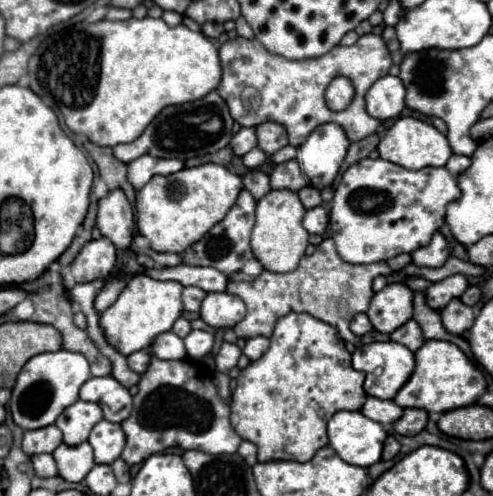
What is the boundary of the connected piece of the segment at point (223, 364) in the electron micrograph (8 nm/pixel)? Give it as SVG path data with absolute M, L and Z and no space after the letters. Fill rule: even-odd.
M223 342L219 354L215 356L215 362L217 362L217 370L219 372L227 372L231 368L237 366L237 360L241 356L241 348L237 344L231 344L231 342Z

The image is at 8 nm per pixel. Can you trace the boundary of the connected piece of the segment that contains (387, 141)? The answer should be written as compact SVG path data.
M399 118L381 138L379 142L379 156L393 164L399 164L409 170L421 170L427 166L445 166L447 158L451 156L451 146L447 138L429 122L417 118Z

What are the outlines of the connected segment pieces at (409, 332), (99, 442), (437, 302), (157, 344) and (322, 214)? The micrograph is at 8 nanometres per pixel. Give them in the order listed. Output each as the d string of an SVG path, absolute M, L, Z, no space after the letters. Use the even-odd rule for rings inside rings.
M409 320L403 326L399 326L395 332L391 332L391 340L407 346L411 352L417 352L425 342L423 332L415 320Z
M101 420L91 430L89 444L95 450L97 464L111 464L113 460L117 460L121 456L121 450L125 446L125 434L121 430L121 424Z
M455 274L449 276L441 282L435 282L425 294L427 294L427 304L435 310L441 310L443 306L447 306L453 298L459 298L465 290L467 290L467 278L463 274Z
M175 332L159 334L149 346L149 354L153 354L159 360L183 360L187 356L185 344Z
M317 206L317 208L311 208L307 210L305 218L303 218L303 226L309 234L321 234L325 232L327 228L327 222L329 222L329 216L327 216L327 210L323 206Z

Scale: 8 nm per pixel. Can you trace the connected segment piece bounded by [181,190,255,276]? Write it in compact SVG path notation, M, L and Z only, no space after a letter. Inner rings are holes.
M241 190L235 206L227 212L227 216L219 224L215 224L199 242L195 242L191 248L187 248L183 252L183 256L181 256L183 262L191 264L191 266L213 266L227 276L239 272L243 268L243 264L253 258L251 246L249 246L253 222L255 222L255 198L251 198L251 194L247 194L247 190Z

